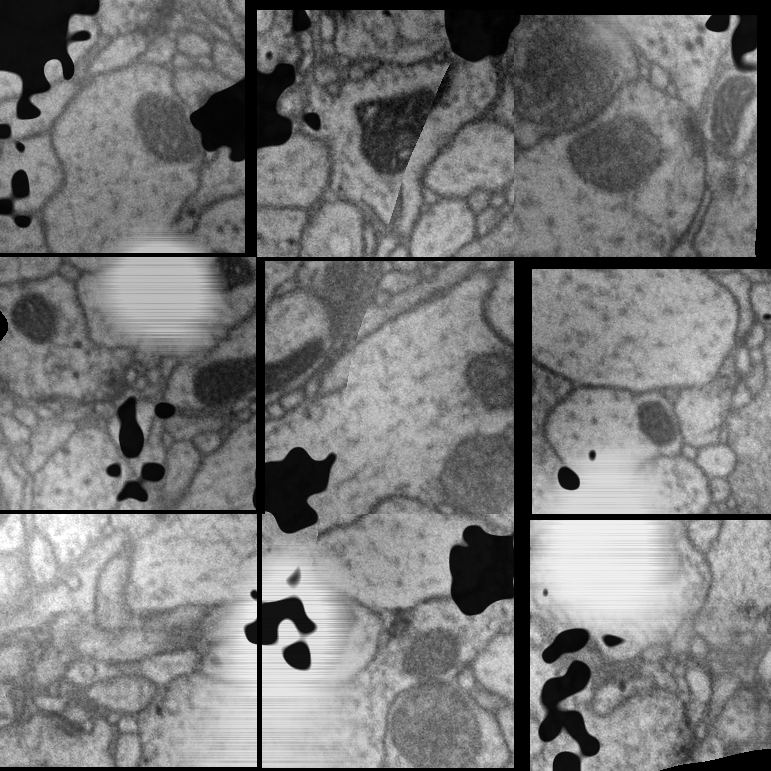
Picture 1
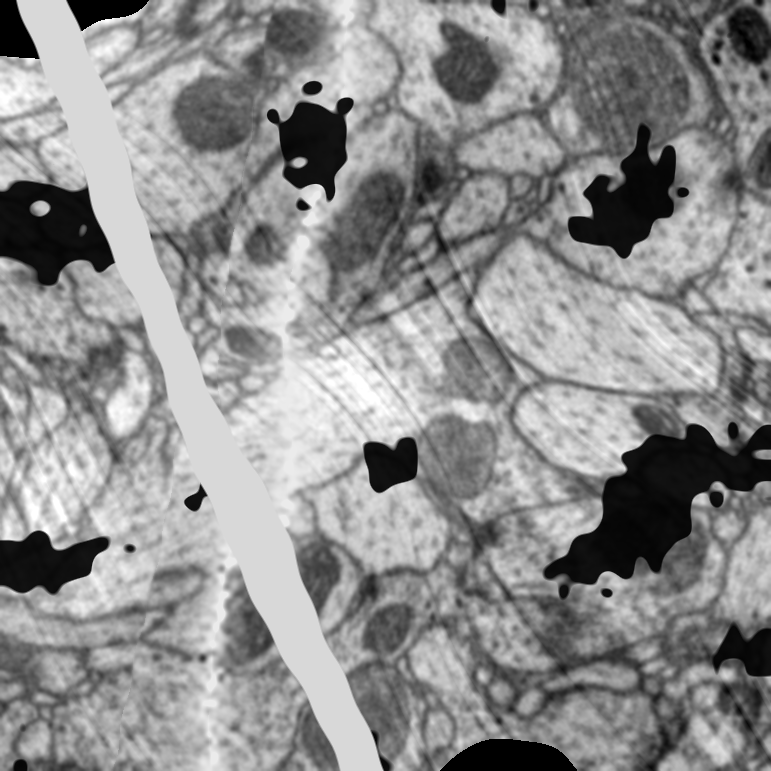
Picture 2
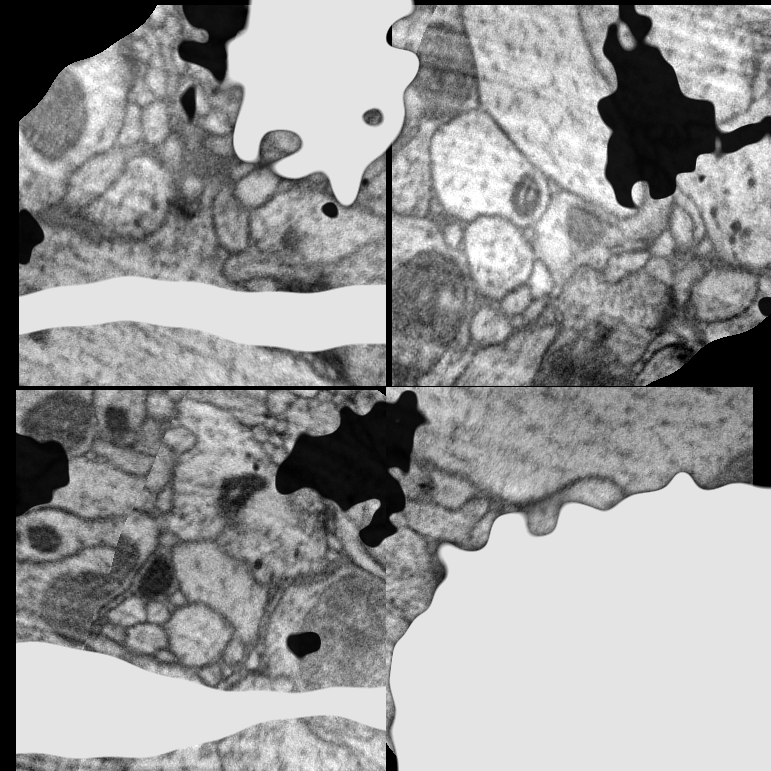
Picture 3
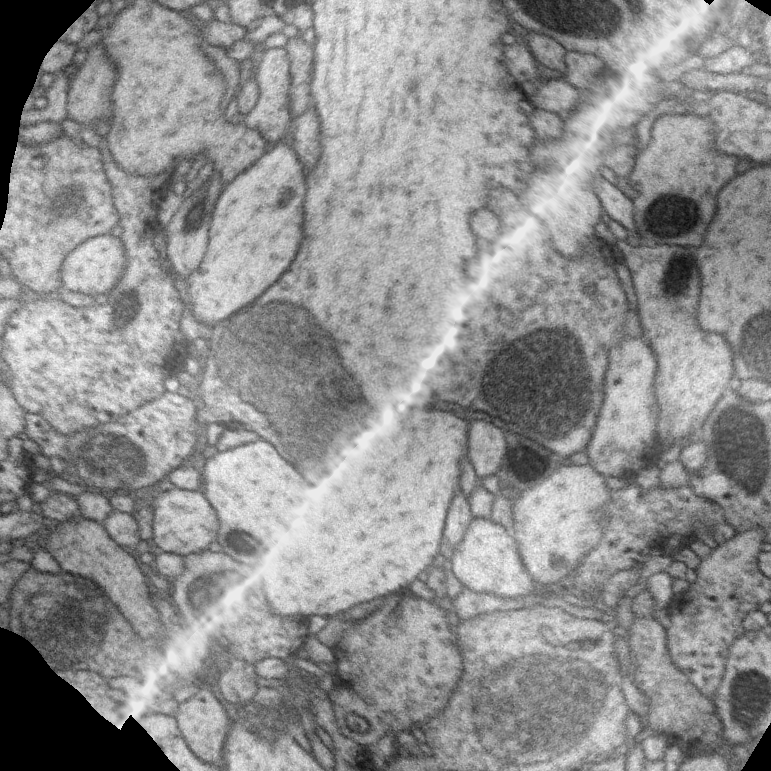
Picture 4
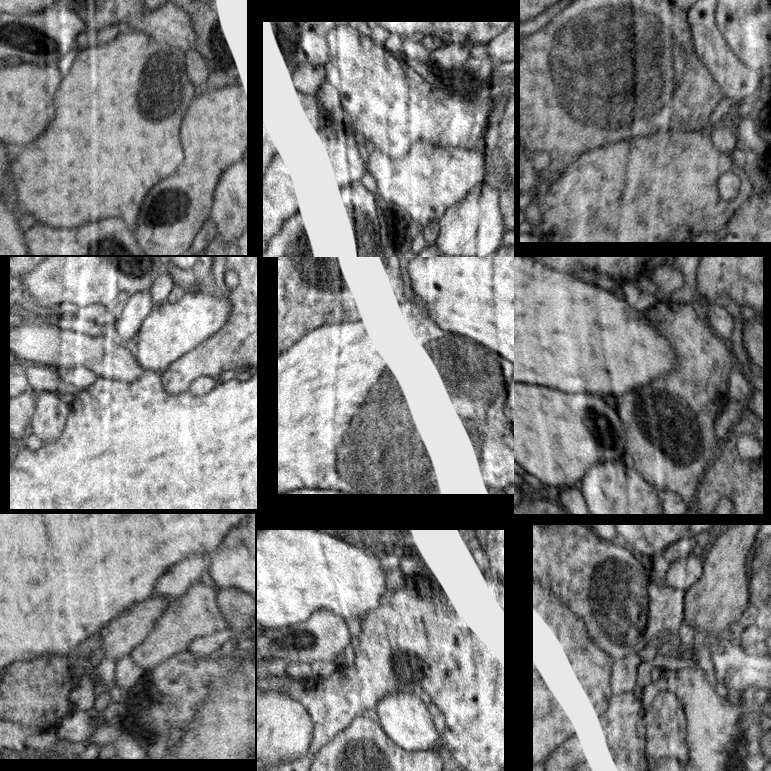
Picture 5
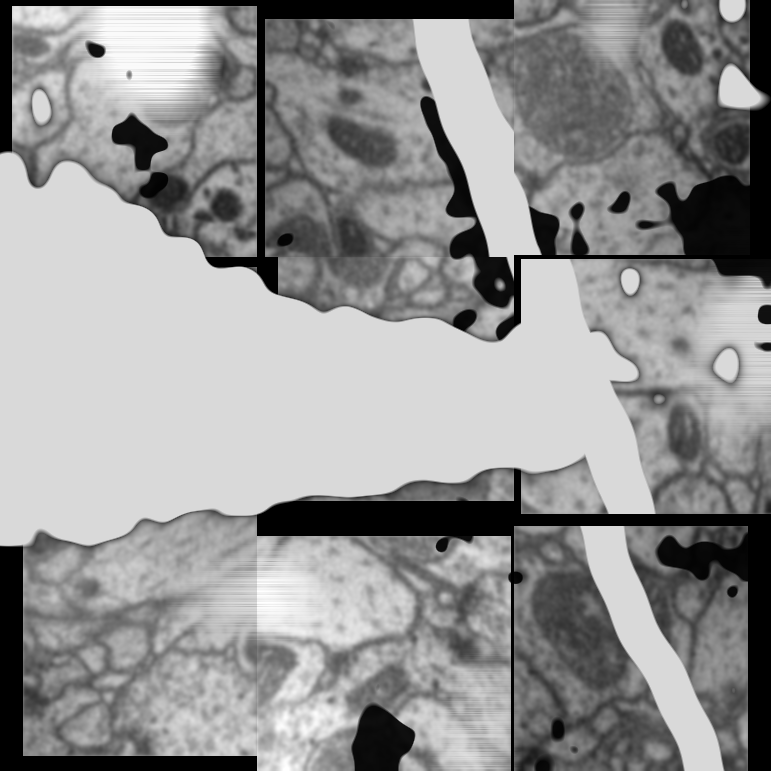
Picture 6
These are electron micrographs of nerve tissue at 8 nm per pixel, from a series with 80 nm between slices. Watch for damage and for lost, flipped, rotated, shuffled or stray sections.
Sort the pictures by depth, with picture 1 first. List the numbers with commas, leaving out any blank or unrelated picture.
1, 2, 6, 3, 5, 4

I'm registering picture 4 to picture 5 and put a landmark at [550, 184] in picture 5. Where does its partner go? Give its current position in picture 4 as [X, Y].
[453, 616]

